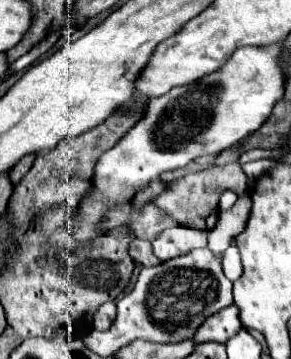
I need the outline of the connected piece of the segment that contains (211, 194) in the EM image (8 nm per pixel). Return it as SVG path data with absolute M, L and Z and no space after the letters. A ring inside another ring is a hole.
M213 166L213 168L203 170L203 172L185 174L179 180L171 180L167 184L167 190L163 190L157 198L153 198L151 204L155 204L159 210L163 210L179 226L187 226L187 228L195 228L195 230L213 230L215 228L215 222L217 222L219 194L223 192L223 190L213 188L213 182L217 180L217 174L215 174L217 168L221 170L221 166Z

